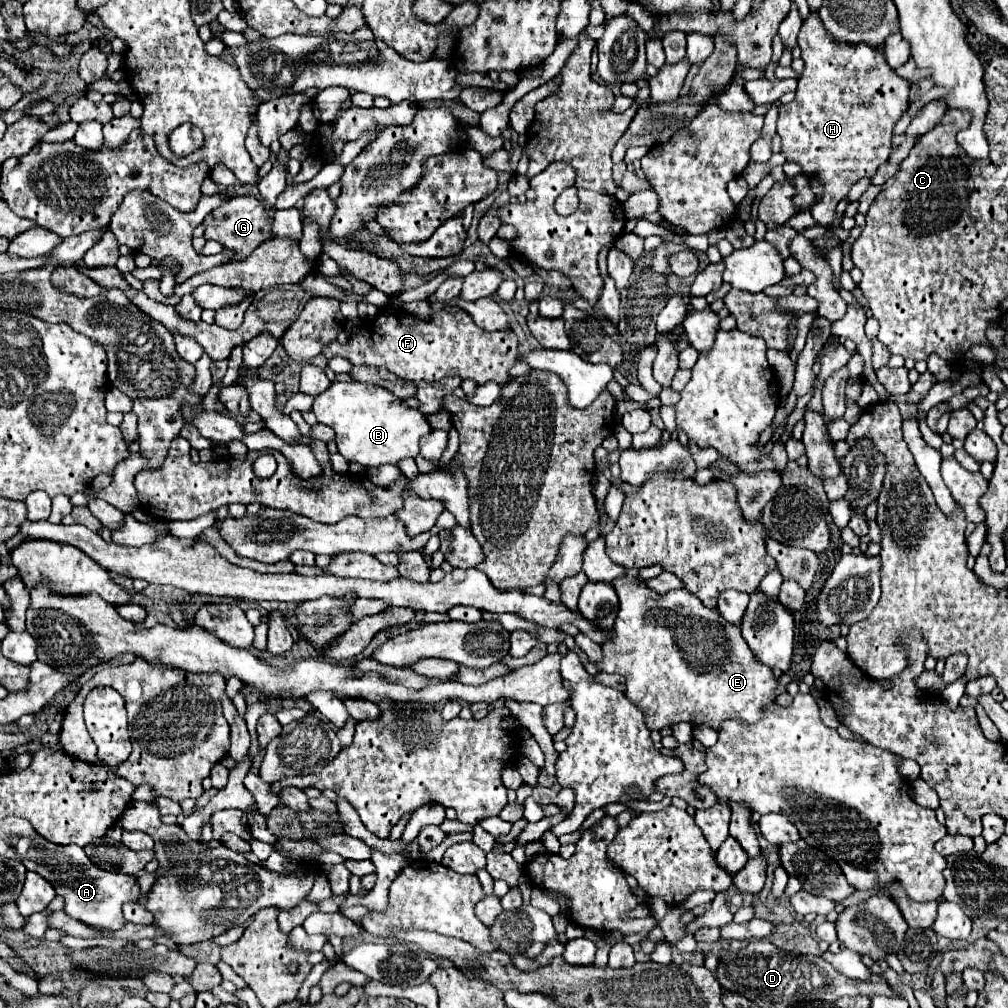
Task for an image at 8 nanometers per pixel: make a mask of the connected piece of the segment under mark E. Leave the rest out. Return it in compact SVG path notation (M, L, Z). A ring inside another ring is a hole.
M629 571L623 579L615 579L611 585L619 595L621 609L609 637L601 645L603 659L595 663L595 667L625 677L625 697L643 709L651 731L661 731L663 727L673 727L681 721L707 725L715 731L719 731L721 723L727 719L757 723L765 715L765 707L775 703L775 689L779 683L771 669L763 667L751 655L751 649L741 637L741 629L727 623L717 609L707 609L697 595L691 595L691 591L685 589L657 593L639 583L635 571Z

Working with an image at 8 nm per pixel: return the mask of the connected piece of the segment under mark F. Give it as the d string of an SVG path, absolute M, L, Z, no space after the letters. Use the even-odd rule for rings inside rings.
M381 309L363 329L343 347L337 341L323 349L327 359L341 355L353 365L385 367L405 381L439 381L443 377L473 379L477 385L495 381L505 385L511 381L509 369L517 361L517 335L513 331L485 331L473 323L469 313L457 309L453 313L437 311L431 321L421 321L403 309Z

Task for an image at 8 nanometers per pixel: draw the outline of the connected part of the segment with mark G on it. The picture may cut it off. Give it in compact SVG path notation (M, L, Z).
M233 197L231 203L225 203L223 207L217 207L215 211L211 211L205 221L205 239L215 239L219 243L225 245L225 249L233 249L235 259L243 259L243 255L249 255L255 247L259 247L259 243L263 243L265 239L271 237L271 223L273 219L267 215L263 203L255 197Z

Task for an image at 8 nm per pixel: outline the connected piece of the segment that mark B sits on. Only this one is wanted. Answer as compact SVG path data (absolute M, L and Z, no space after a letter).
M333 383L325 393L317 395L313 401L311 411L317 415L317 421L323 425L329 425L337 433L337 449L347 459L347 463L359 463L363 467L379 467L385 463L397 465L405 457L417 457L419 455L419 439L431 431L425 415L421 415L417 409L403 407L399 399L389 393L383 387L365 385L365 383Z

